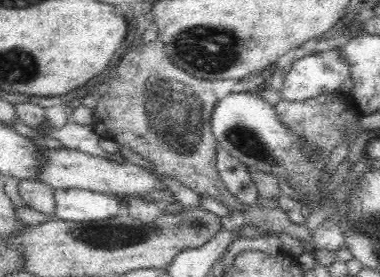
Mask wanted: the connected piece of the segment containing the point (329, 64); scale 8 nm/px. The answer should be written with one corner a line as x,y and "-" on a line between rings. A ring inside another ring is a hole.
343,47
302,56
283,74
282,99
304,101
320,94
333,94
349,76
350,63

